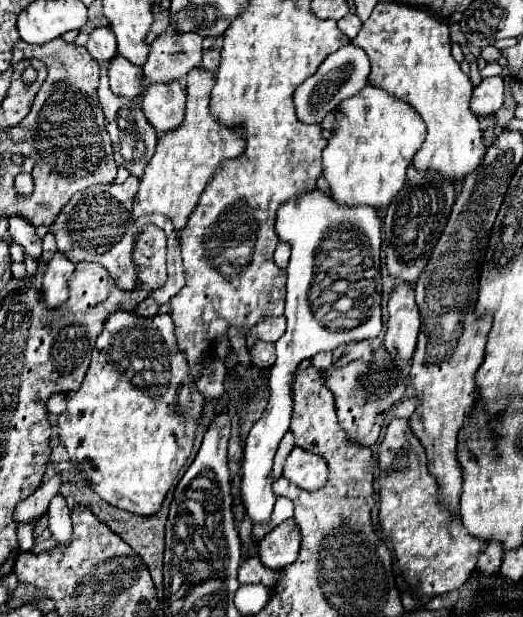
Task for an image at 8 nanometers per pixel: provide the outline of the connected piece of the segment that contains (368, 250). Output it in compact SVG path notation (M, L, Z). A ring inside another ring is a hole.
M314 188L312 192L304 192L300 196L292 196L286 200L278 212L276 212L276 236L280 242L288 242L292 248L290 264L286 268L288 272L288 284L286 284L286 320L288 330L286 334L276 342L276 354L278 360L270 370L268 386L270 386L270 398L264 414L260 420L252 426L246 444L244 444L244 458L242 458L242 502L246 506L246 514L252 518L252 522L268 524L272 516L272 508L276 502L276 494L272 492L272 462L274 454L278 450L280 440L288 432L290 418L292 418L292 376L298 368L298 364L306 358L312 358L318 352L324 350L338 350L344 348L352 340L370 340L376 338L382 330L382 318L380 318L380 290L382 280L378 276L380 272L380 246L382 246L382 220L372 206L356 206L348 208L338 204L330 194ZM354 248L354 270L362 272L362 276L374 276L378 278L378 294L374 290L374 306L372 314L368 318L360 318L358 326L354 328L340 328L332 330L330 322L324 324L324 320L318 320L310 306L310 284L314 278L314 264L316 264L316 250L352 250Z

